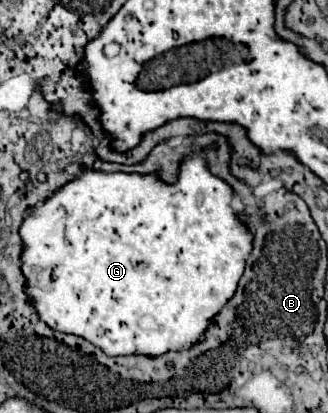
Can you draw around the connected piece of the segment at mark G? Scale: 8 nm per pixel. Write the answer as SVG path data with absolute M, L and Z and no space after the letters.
M207 146L201 152L193 152L185 156L179 164L179 176L173 184L167 184L159 178L159 172L153 174L125 174L125 172L101 172L101 170L91 170L87 166L81 168L81 172L57 188L45 202L39 206L27 208L25 210L25 220L21 222L19 236L23 242L21 250L21 272L25 276L25 294L29 298L29 304L35 308L39 318L53 330L65 332L65 334L75 334L85 340L89 340L93 346L101 348L107 356L131 356L131 354L141 354L141 356L161 356L171 350L183 350L199 344L203 340L205 330L213 324L215 314L221 312L221 308L231 300L231 296L237 290L237 284L243 276L245 270L245 260L249 258L253 250L253 230L247 226L245 220L239 218L239 210L233 210L231 202L235 198L233 188L211 174L209 164L207 164L207 154L213 152L215 146Z

